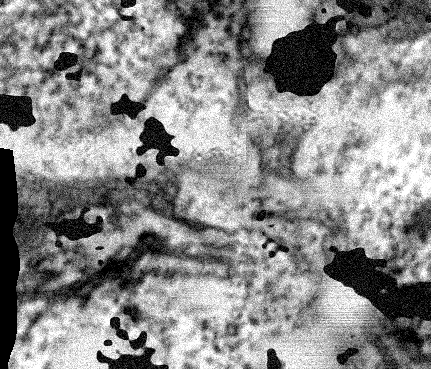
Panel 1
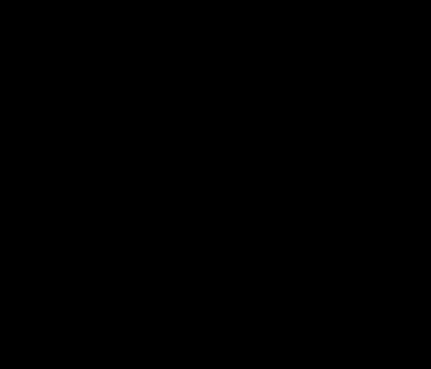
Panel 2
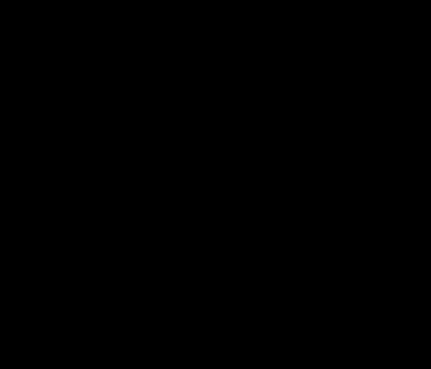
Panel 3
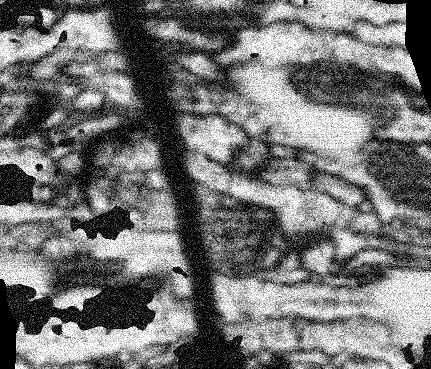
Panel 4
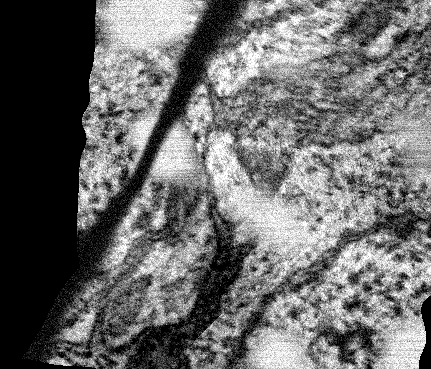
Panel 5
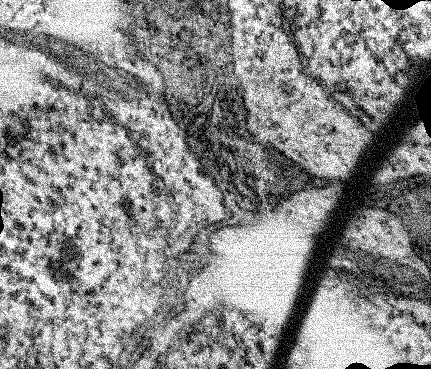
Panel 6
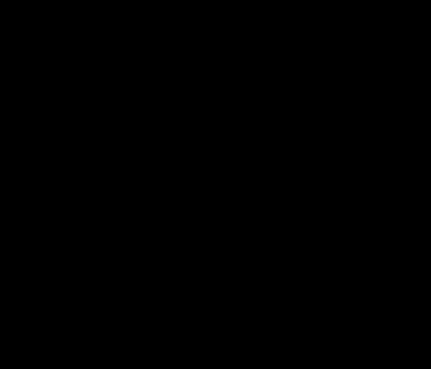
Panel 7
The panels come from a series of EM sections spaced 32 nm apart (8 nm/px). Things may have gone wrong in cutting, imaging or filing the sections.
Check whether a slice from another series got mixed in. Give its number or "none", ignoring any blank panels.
4

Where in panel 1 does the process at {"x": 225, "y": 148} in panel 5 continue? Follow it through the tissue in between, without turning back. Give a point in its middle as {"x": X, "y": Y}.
{"x": 212, "y": 204}

